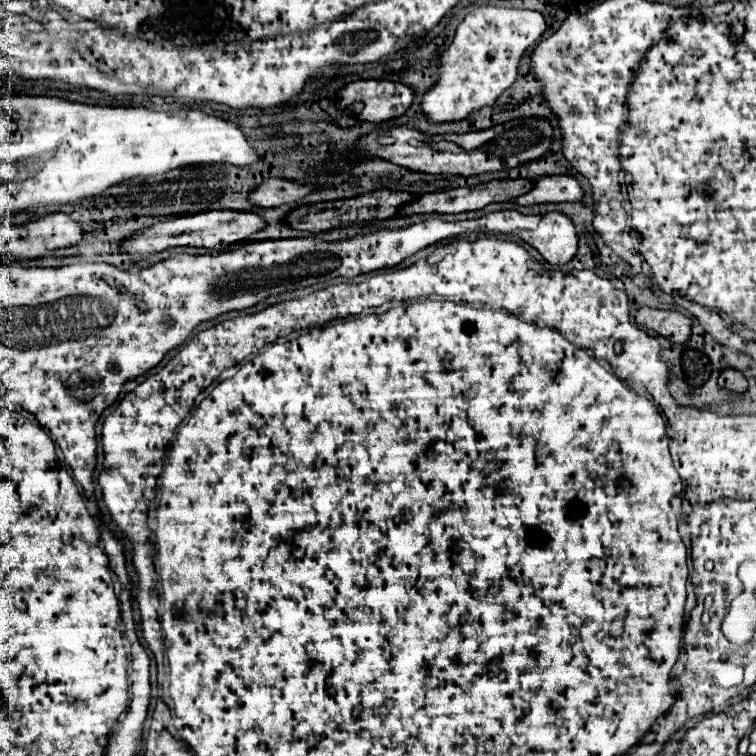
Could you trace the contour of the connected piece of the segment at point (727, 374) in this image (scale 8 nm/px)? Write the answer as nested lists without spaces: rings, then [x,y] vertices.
[[[724,368],[720,372],[718,384],[726,390],[736,390],[736,392],[744,392],[748,388],[748,382],[746,382],[744,374],[740,370],[730,370],[730,368]]]

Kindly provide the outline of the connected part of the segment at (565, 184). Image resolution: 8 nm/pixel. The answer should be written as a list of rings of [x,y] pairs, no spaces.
[[[542,176],[534,180],[534,188],[514,200],[516,204],[548,204],[548,202],[580,202],[584,198],[582,186],[574,176]]]

